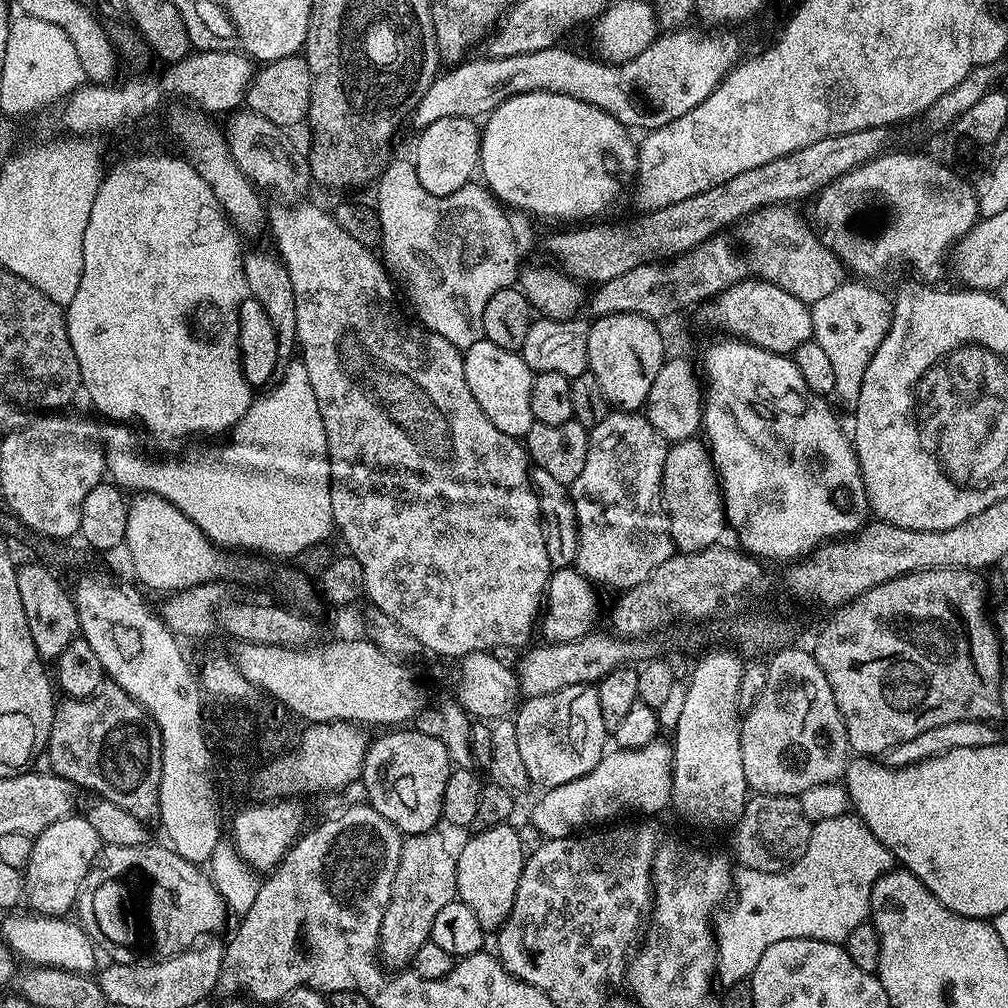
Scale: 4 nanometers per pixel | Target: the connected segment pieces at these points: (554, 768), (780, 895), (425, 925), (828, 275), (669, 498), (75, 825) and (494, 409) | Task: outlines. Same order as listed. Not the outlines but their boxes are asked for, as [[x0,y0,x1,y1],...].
[[514,684,610,789],[714,814,894,985],[380,830,457,970],[740,204,846,306],[660,439,726,552],[22,814,101,917],[463,339,534,438]]

